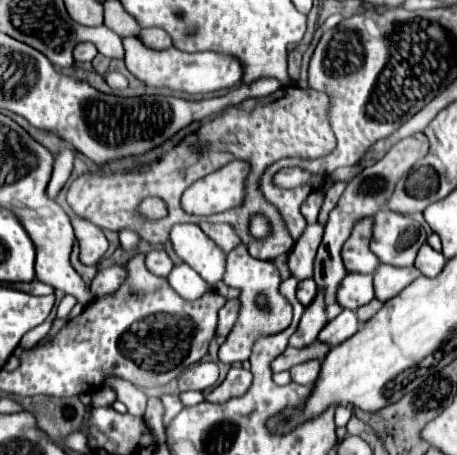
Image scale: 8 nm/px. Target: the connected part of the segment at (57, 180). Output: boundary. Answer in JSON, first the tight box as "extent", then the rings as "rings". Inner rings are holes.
{"extent":[47,147,73,199],"rings":[[[63,147],[55,159],[55,165],[53,165],[53,175],[51,175],[51,181],[49,181],[49,187],[47,187],[47,195],[53,199],[59,189],[65,185],[65,181],[69,179],[71,175],[71,169],[73,169],[73,151]]]}

